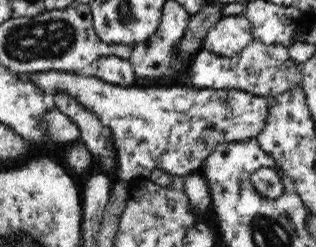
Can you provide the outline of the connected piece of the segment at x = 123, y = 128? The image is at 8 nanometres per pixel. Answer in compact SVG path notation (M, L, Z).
M41 71L21 74L50 98L54 93L65 93L82 107L93 112L98 120L113 130L112 143L117 150L117 180L129 183L136 178L146 178L160 169L171 176L188 176L200 172L205 159L222 143L234 143L257 138L266 125L269 101L240 89L186 88L184 86L122 86L102 81L89 72Z

